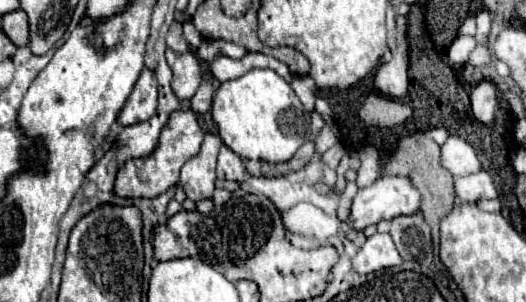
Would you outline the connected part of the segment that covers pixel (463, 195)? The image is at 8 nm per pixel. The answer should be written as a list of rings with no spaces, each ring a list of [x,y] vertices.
[[[487,171],[471,173],[467,177],[455,177],[455,193],[463,203],[475,203],[479,199],[497,199],[495,185]]]

